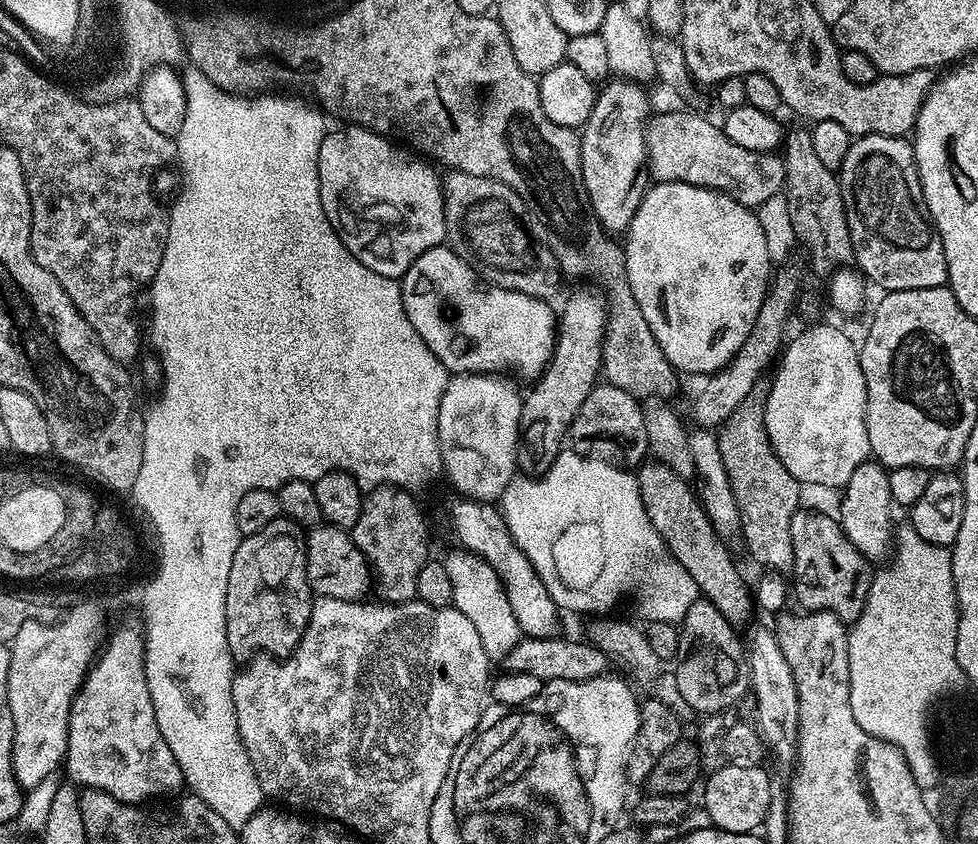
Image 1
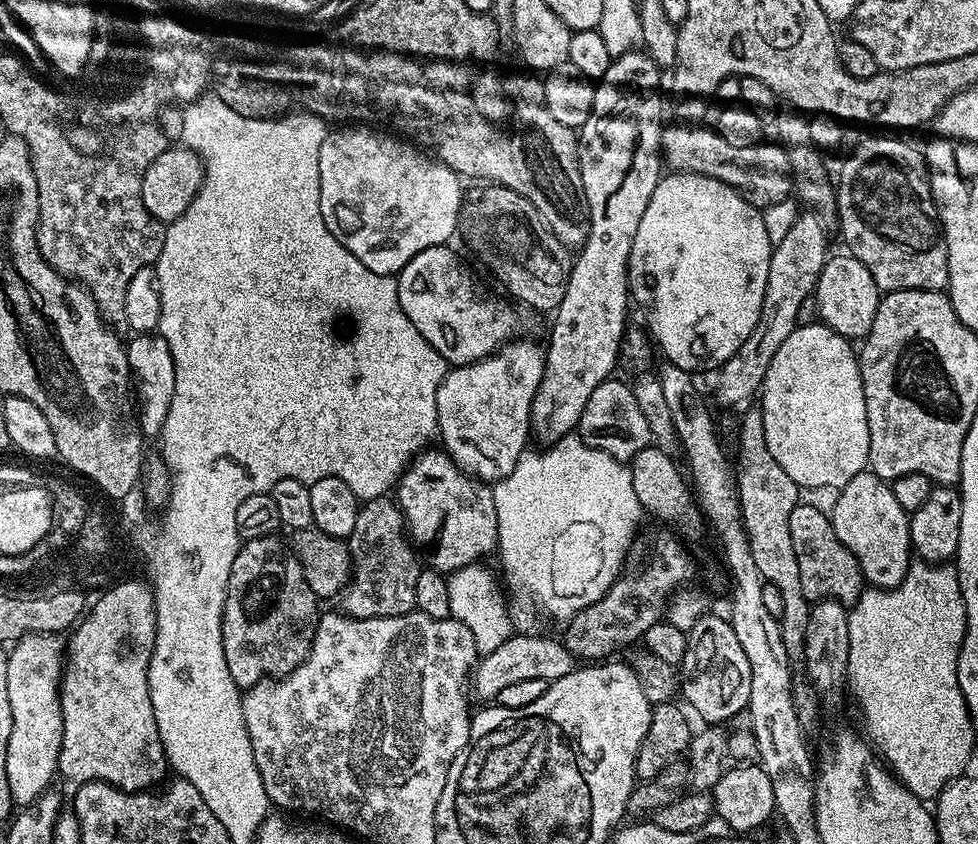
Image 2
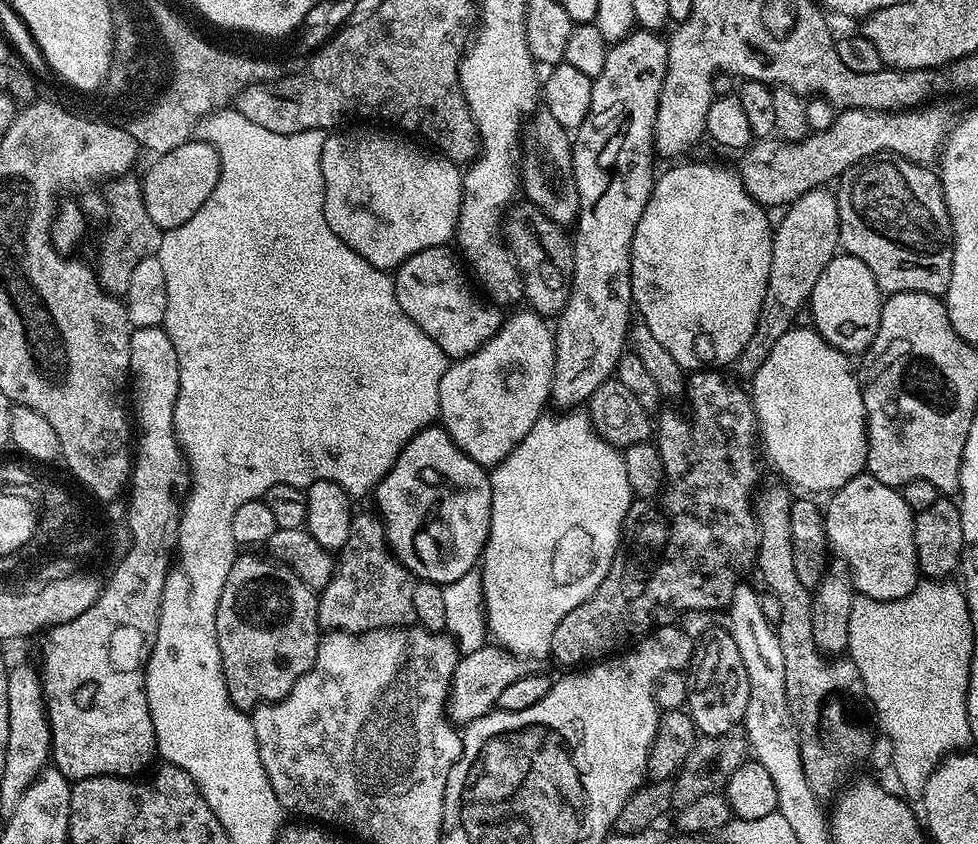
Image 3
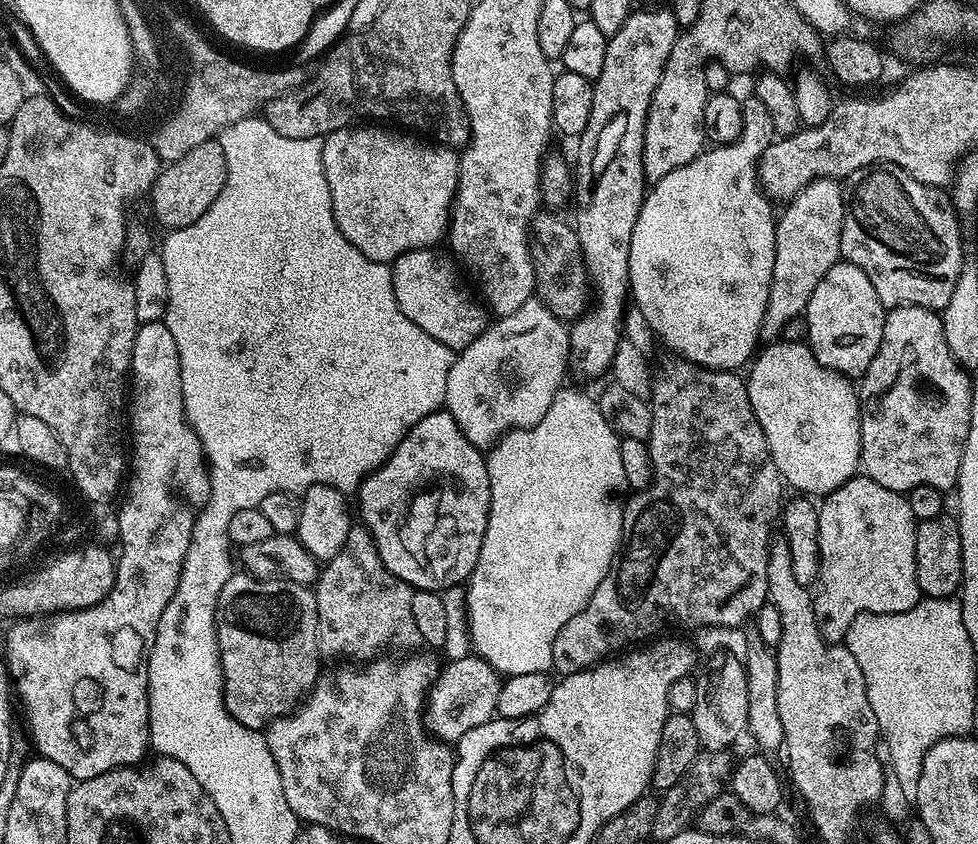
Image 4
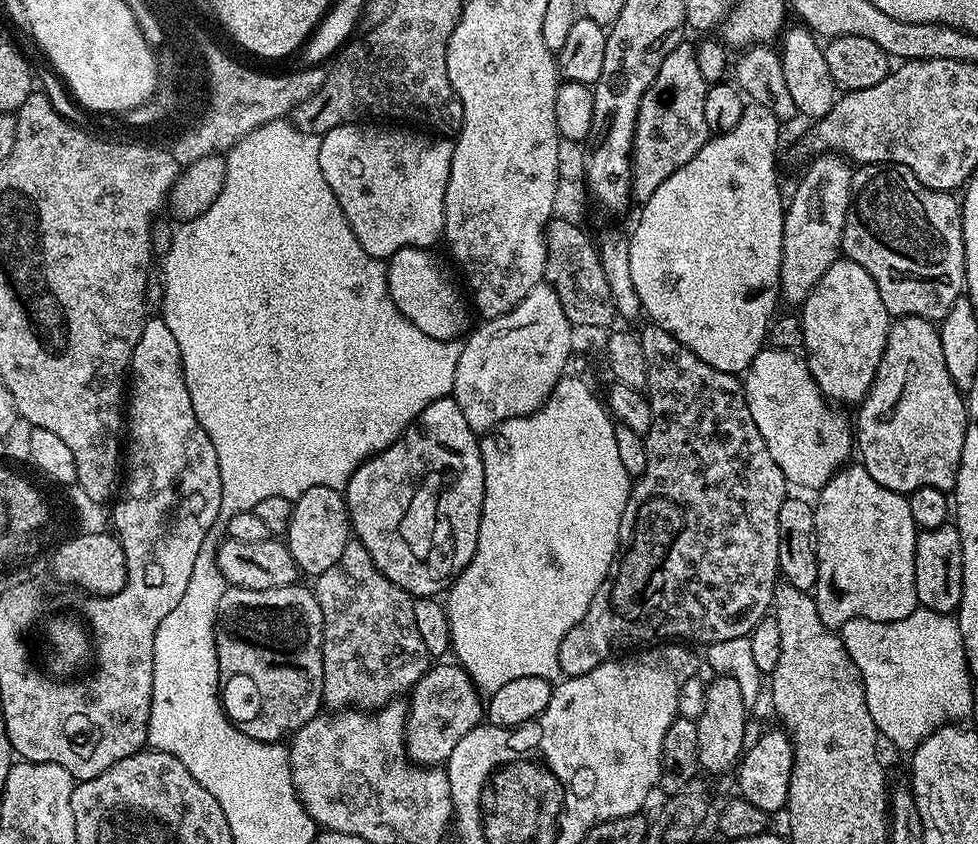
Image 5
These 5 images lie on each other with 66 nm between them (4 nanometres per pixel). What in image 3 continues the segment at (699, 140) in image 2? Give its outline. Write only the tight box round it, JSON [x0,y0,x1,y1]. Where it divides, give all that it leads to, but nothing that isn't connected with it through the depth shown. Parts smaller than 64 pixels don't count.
[738,102,954,209]

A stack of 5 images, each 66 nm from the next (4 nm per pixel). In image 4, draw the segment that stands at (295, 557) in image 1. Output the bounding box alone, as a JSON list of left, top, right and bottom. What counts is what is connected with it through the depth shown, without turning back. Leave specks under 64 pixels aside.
[216,571,321,730]

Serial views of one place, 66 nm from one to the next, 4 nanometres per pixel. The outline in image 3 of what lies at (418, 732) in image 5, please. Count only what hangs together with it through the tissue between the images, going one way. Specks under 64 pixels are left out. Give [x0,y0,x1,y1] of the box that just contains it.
[446,646,537,726]

